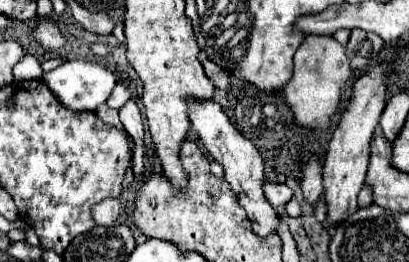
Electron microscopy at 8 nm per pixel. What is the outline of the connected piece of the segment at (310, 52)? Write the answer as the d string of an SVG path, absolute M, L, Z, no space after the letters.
M308 34L294 54L294 74L290 82L286 82L284 86L284 96L294 110L296 122L300 126L316 128L318 132L326 130L332 114L336 112L340 100L340 88L350 76L352 72L350 62L344 54L344 46L338 44L332 36Z

